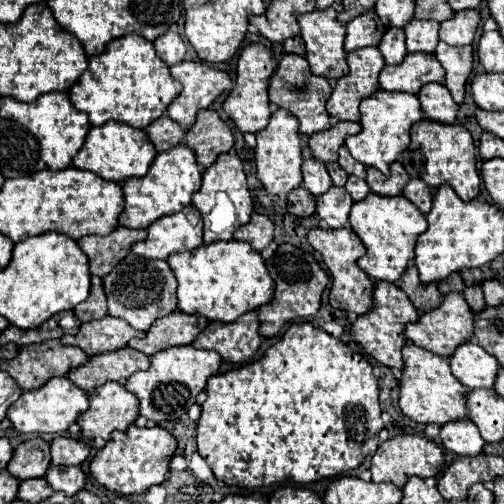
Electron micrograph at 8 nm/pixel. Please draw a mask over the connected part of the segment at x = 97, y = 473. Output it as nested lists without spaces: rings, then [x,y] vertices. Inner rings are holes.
[[[132,424],[126,432],[112,432],[112,438],[106,442],[102,450],[96,452],[96,456],[90,462],[90,474],[102,484],[104,488],[118,492],[122,496],[132,494],[144,494],[150,486],[162,484],[166,480],[168,462],[176,450],[176,438],[160,428],[138,428]]]

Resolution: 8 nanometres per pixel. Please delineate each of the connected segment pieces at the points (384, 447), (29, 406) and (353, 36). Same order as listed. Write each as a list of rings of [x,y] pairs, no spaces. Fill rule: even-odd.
[[[400,434],[378,446],[378,450],[370,462],[370,472],[372,472],[374,482],[392,482],[398,488],[402,488],[406,484],[406,480],[414,474],[420,478],[436,476],[440,472],[442,464],[444,464],[444,450],[438,444],[434,444],[432,440],[428,440],[424,436]]]
[[[54,376],[40,388],[22,392],[20,400],[16,400],[12,408],[8,408],[8,418],[14,424],[14,428],[24,434],[44,434],[44,432],[58,434],[58,432],[68,430],[68,426],[76,422],[78,414],[84,412],[86,408],[88,408],[88,394],[80,390],[76,384],[72,384],[68,378]]]
[[[368,10],[346,24],[344,48],[346,48],[346,52],[352,52],[352,50],[358,50],[364,46],[378,46],[384,32],[386,32],[386,28],[384,28],[384,24],[380,24],[376,12]]]

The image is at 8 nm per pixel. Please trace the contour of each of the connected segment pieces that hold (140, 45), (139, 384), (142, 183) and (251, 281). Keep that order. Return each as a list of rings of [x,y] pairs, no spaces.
[[[126,34],[112,40],[100,56],[88,58],[88,70],[68,90],[68,96],[74,108],[88,114],[92,126],[116,120],[132,128],[146,128],[164,114],[180,90],[182,84],[170,76],[168,64],[158,58],[154,44],[142,36]]]
[[[176,346],[160,350],[152,356],[150,368],[144,372],[134,372],[126,380],[126,388],[140,400],[140,414],[148,420],[160,422],[174,422],[188,408],[196,402],[196,394],[204,390],[206,380],[218,372],[220,368],[220,354],[212,350],[196,350],[194,346]]]
[[[178,144],[166,152],[160,152],[154,162],[150,164],[150,170],[142,178],[128,178],[122,184],[124,192],[124,210],[118,216],[118,224],[126,228],[148,228],[156,218],[174,214],[190,204],[192,194],[200,188],[202,172],[196,164],[194,152],[188,150],[188,146]]]
[[[212,242],[200,248],[168,256],[168,266],[178,280],[178,308],[184,314],[204,316],[216,322],[232,322],[240,314],[256,310],[272,300],[272,278],[262,256],[248,242]]]

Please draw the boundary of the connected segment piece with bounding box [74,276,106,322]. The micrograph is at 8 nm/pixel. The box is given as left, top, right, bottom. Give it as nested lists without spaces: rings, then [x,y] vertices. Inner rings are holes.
[[[92,276],[92,288],[88,300],[84,300],[80,306],[74,308],[74,314],[80,322],[90,322],[94,318],[106,316],[106,296],[102,288],[102,280],[98,276]]]

